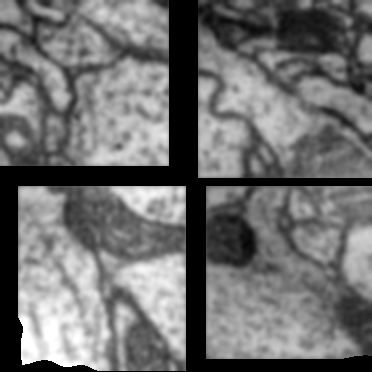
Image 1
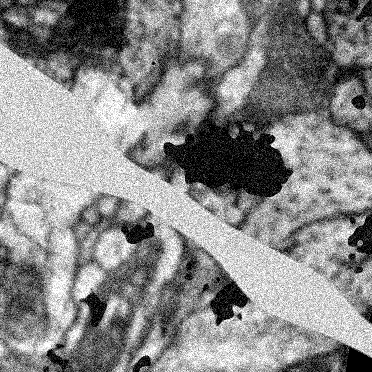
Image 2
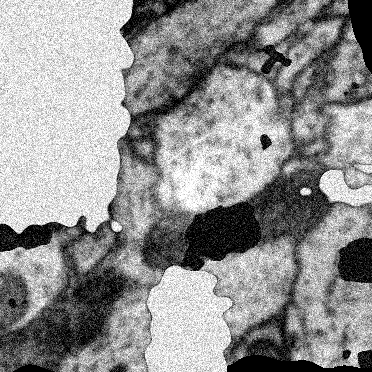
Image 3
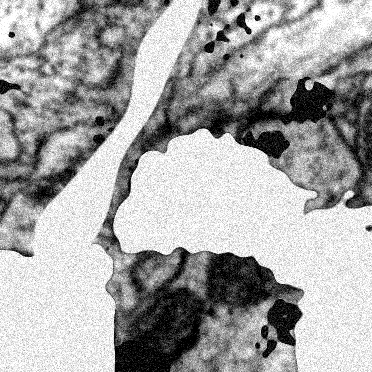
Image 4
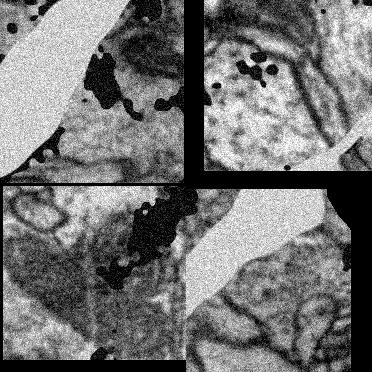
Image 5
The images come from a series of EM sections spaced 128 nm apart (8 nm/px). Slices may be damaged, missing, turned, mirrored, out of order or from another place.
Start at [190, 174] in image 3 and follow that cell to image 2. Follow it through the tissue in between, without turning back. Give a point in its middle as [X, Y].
[315, 172]

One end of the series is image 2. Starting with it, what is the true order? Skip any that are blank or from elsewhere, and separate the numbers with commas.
2, 5, 4, 3, 1

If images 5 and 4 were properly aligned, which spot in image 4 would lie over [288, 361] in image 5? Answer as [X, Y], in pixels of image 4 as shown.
[32, 183]

